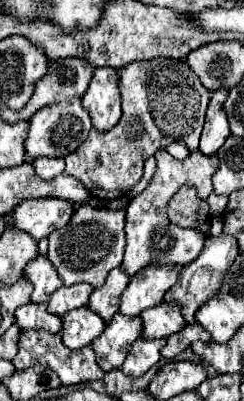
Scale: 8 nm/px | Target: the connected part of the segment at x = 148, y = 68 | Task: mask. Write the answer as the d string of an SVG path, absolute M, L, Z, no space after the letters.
M137 61L119 69L119 77L123 97L123 117L119 123L107 133L91 129L81 147L65 157L65 173L79 179L101 201L113 201L133 189L143 175L143 161L157 149L181 143L191 153L197 151L209 105L209 91L185 61Z

